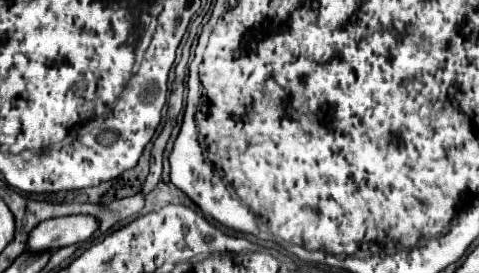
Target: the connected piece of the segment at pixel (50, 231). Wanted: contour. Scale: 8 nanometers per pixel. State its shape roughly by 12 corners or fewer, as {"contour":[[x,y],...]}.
{"contour":[[91,215],[55,217],[31,231],[25,251],[57,251],[87,241]]}

